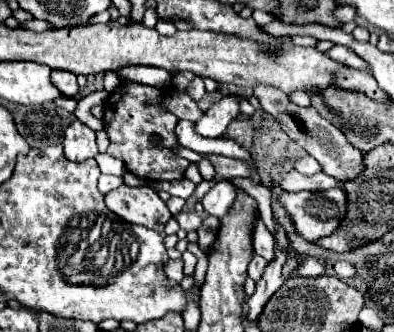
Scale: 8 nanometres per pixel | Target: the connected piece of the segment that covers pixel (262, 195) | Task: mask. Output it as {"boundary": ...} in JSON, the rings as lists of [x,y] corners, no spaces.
{"boundary":[[[225,178],[235,182],[235,186],[241,186],[249,196],[253,196],[259,204],[259,212],[263,214],[263,224],[267,226],[267,230],[271,234],[275,234],[275,222],[273,222],[273,214],[271,214],[271,190],[265,188],[263,184],[255,184],[251,178]]]}

